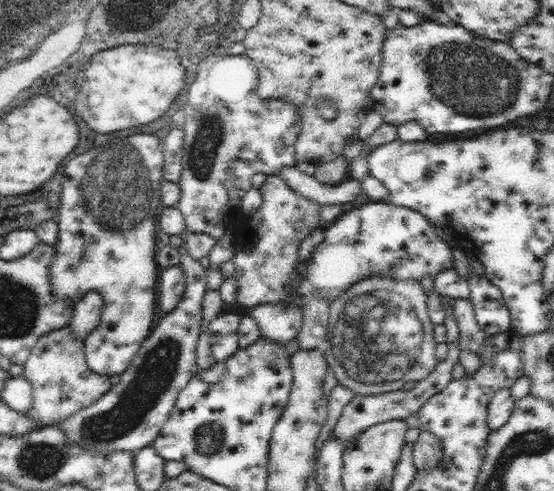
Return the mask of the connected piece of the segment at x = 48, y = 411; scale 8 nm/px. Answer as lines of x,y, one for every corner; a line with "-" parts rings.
68,325
63,328
57,328
49,334
41,336
35,347
31,350
29,358
25,361
23,377
28,380
32,386
33,404
25,416
35,422
36,427
45,427
49,425
59,425
63,420
75,416
76,412
87,408
96,400
100,400
113,386
110,376
97,374
89,368
84,356
84,340
77,339

